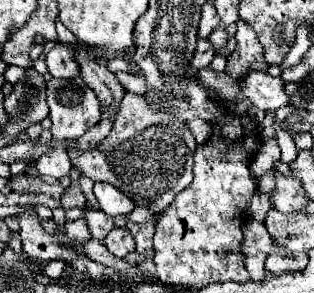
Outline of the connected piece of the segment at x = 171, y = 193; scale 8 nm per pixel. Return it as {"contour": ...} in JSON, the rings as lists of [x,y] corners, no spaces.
{"contour":[[[125,92],[111,134],[93,150],[79,150],[75,142],[69,142],[67,154],[81,176],[93,182],[109,182],[135,204],[163,212],[193,180],[193,152],[197,142],[191,142],[185,132],[189,132],[187,124],[173,120],[167,112],[153,112],[143,96]]]}

